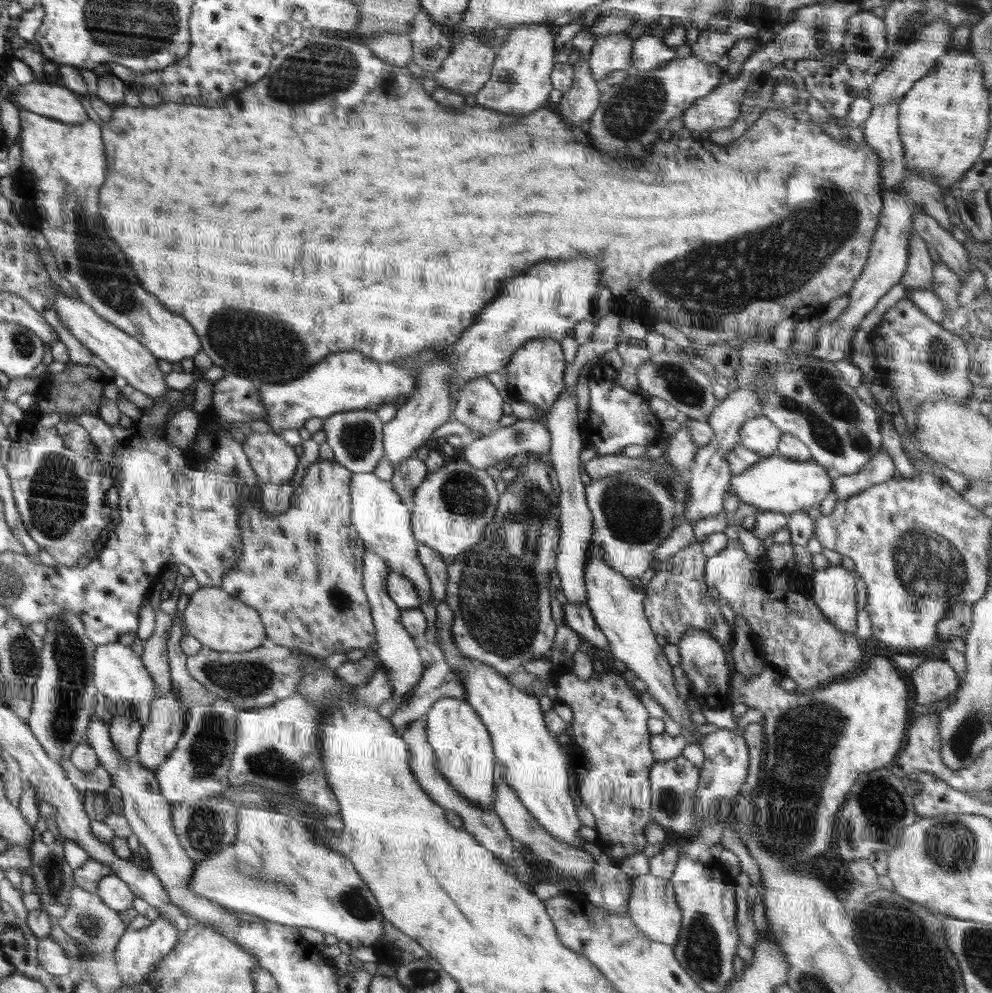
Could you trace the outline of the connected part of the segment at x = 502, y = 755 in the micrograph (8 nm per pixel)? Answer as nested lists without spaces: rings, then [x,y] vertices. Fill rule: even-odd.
[[[452,639],[442,643],[439,648],[443,652],[443,659],[459,670],[457,675],[461,678],[465,688],[465,701],[471,704],[471,707],[478,713],[480,720],[490,733],[493,742],[493,753],[506,770],[504,774],[505,783],[514,789],[527,811],[531,812],[534,818],[554,838],[585,851],[582,848],[584,841],[578,837],[578,830],[582,826],[576,816],[578,802],[570,796],[568,790],[568,778],[570,778],[568,766],[575,761],[575,757],[571,749],[565,746],[564,743],[559,742],[558,737],[555,737],[547,729],[544,712],[540,709],[538,697],[531,692],[521,691],[511,685],[506,677],[503,677],[498,671],[485,665],[485,663],[478,663],[473,666],[471,663],[473,659],[461,653]]]

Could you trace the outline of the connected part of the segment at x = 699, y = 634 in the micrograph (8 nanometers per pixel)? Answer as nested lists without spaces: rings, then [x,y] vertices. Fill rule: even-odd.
[[[694,629],[684,634],[677,647],[681,656],[680,666],[690,679],[693,693],[701,693],[709,706],[719,708],[724,706],[730,697],[731,674],[726,663],[726,654],[720,643],[708,632]]]

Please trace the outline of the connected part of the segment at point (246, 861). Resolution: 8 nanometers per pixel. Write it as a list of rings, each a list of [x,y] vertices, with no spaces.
[[[256,804],[237,808],[235,841],[214,856],[206,857],[195,863],[191,889],[198,895],[212,899],[221,907],[236,912],[253,914],[271,923],[308,927],[319,930],[324,935],[334,934],[338,940],[354,942],[356,946],[374,948],[383,935],[383,924],[386,921],[377,900],[362,880],[351,860],[343,854],[325,847],[321,841],[310,839],[307,825],[302,820],[288,817]]]

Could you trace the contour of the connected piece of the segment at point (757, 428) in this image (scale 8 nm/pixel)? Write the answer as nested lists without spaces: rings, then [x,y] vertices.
[[[760,414],[746,420],[740,427],[740,445],[758,452],[762,457],[777,453],[782,431],[766,416]]]

